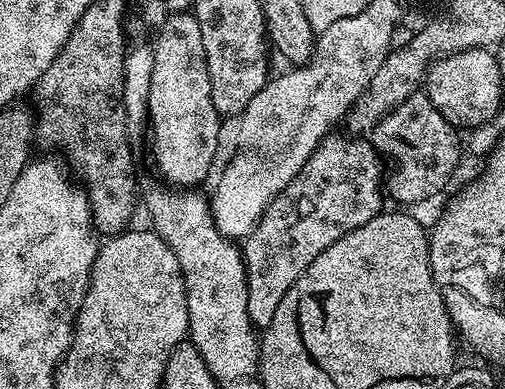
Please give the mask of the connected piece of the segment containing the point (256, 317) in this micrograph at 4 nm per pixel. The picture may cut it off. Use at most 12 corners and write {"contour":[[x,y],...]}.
{"contour":[[324,137],[242,242],[249,319],[384,208],[370,140]]}

